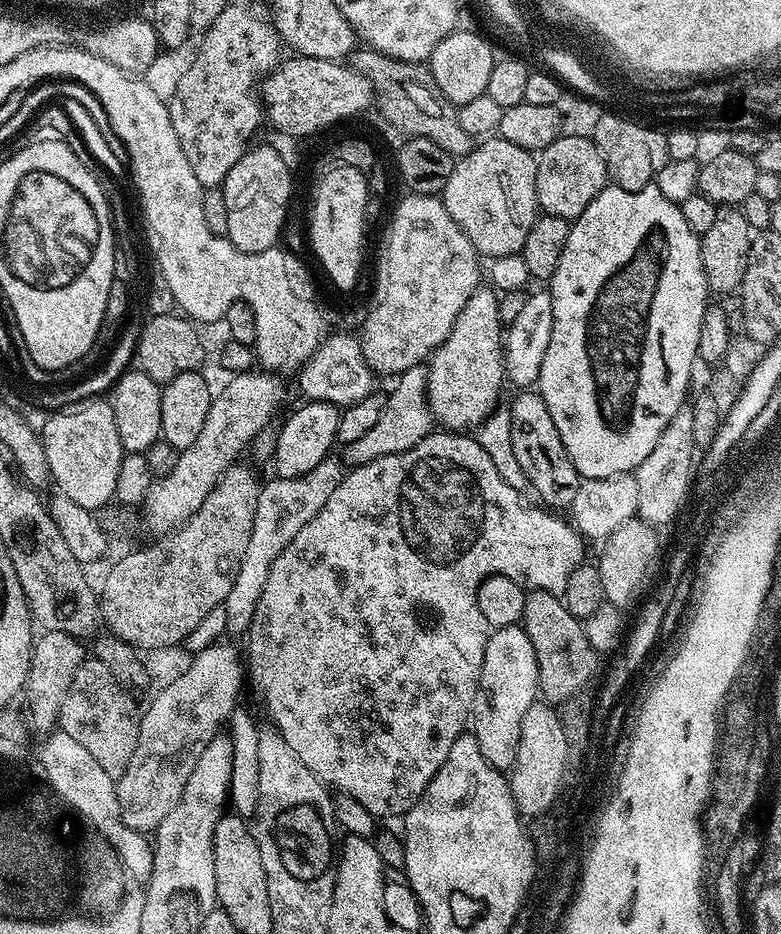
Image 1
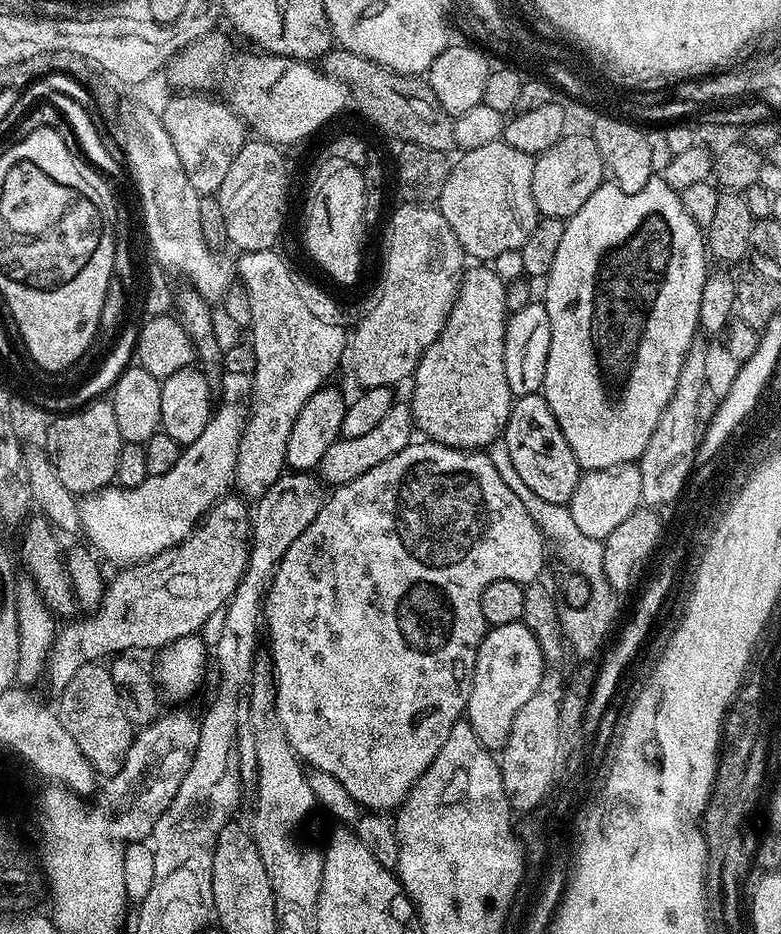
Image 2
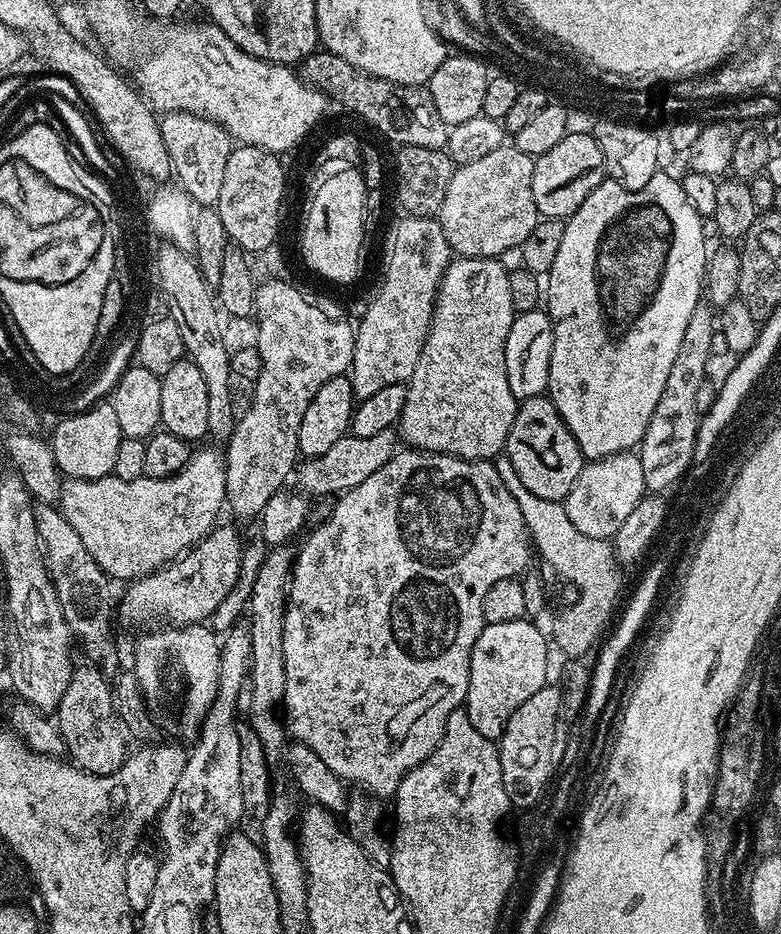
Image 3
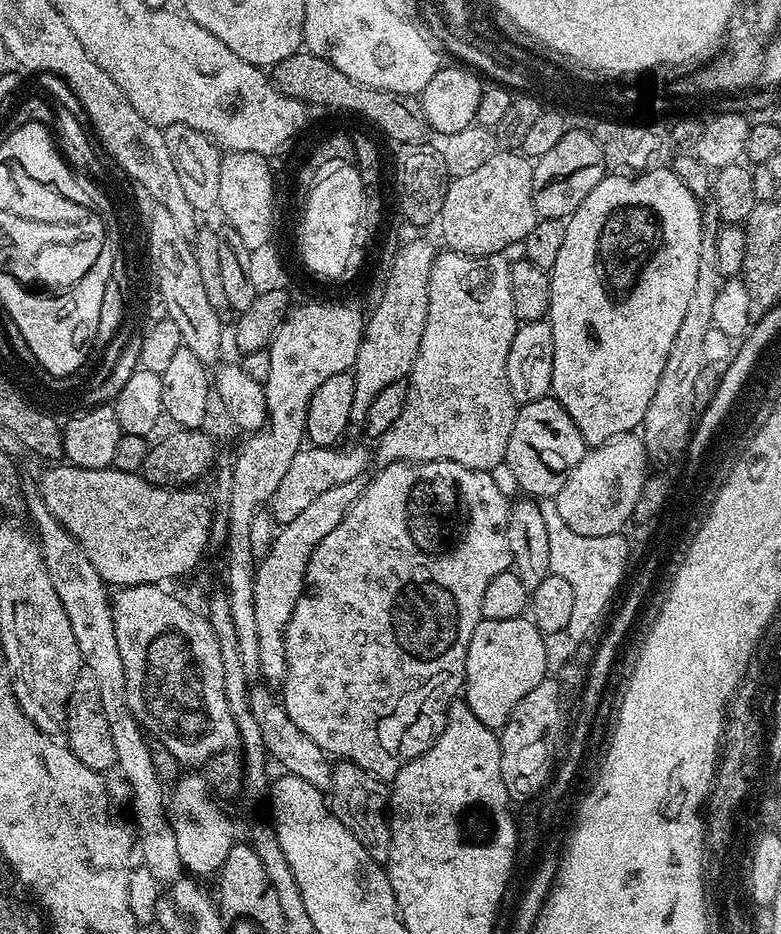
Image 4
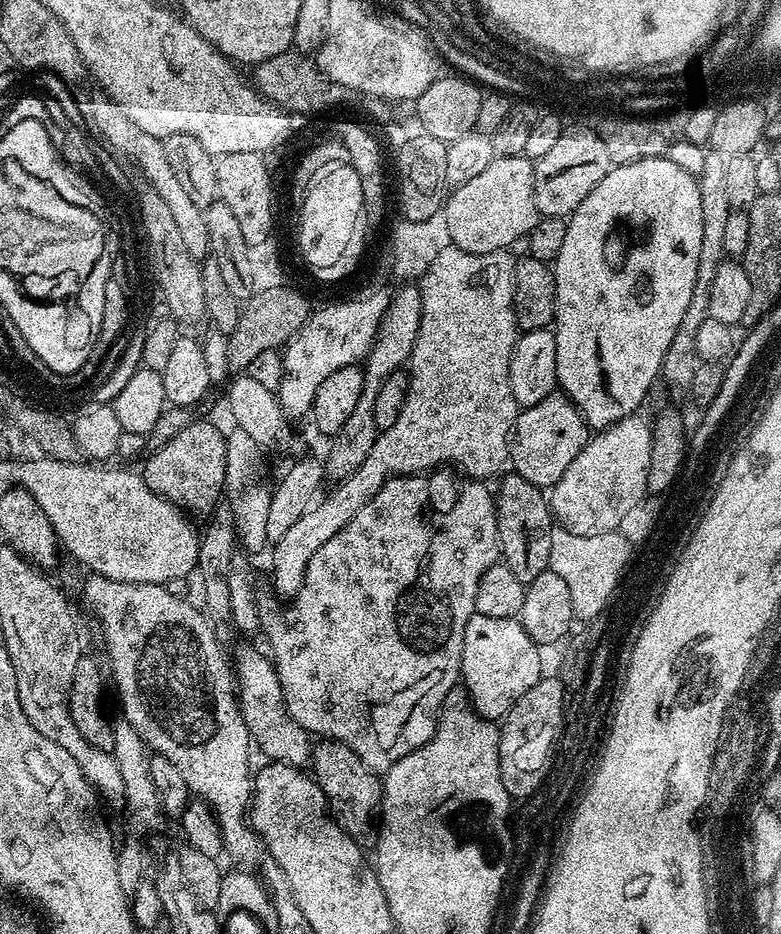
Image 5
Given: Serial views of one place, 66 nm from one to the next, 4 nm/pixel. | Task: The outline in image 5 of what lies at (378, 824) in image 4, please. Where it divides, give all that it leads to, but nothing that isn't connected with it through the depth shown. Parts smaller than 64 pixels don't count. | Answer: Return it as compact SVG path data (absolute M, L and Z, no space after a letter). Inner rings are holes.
M317 739L312 745L310 775L322 790L336 823L349 836L361 838L371 828L373 831L382 795L382 780L371 768L364 765L362 758L358 758L358 754L350 750L350 746L337 740Z

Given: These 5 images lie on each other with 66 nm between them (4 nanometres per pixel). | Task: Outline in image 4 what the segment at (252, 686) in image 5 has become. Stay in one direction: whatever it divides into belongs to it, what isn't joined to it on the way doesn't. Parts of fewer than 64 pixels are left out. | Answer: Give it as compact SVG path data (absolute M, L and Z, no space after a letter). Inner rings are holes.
M256 686L249 693L250 711L262 730L262 741L265 742L265 750L273 761L280 763L285 773L289 776L302 778L302 782L310 782L310 786L321 790L331 789L332 786L332 764L327 752L322 751L294 722L290 722L290 714L286 714L284 701L279 695L276 696L271 687Z

